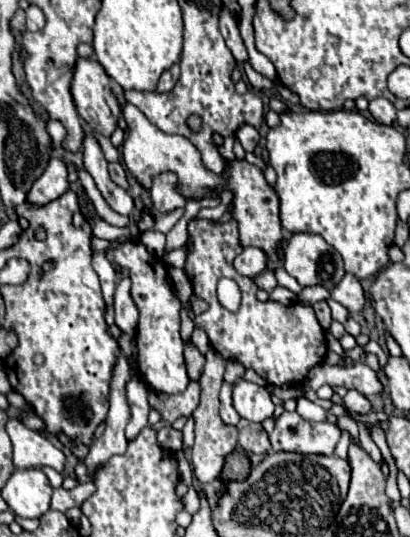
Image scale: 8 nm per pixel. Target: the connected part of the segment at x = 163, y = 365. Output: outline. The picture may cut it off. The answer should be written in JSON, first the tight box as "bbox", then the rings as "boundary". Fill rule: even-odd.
{"bbox":[105,241,189,393],"boundary":[[[111,241],[105,255],[111,263],[127,267],[129,277],[133,281],[131,297],[139,309],[139,325],[137,325],[137,335],[135,335],[137,365],[139,365],[139,373],[143,381],[159,393],[185,391],[189,385],[189,375],[187,375],[187,363],[183,357],[183,341],[179,335],[181,301],[171,289],[167,267],[163,265],[161,259],[155,259],[153,255],[149,255],[147,249],[139,241],[125,241],[125,243]]]}

